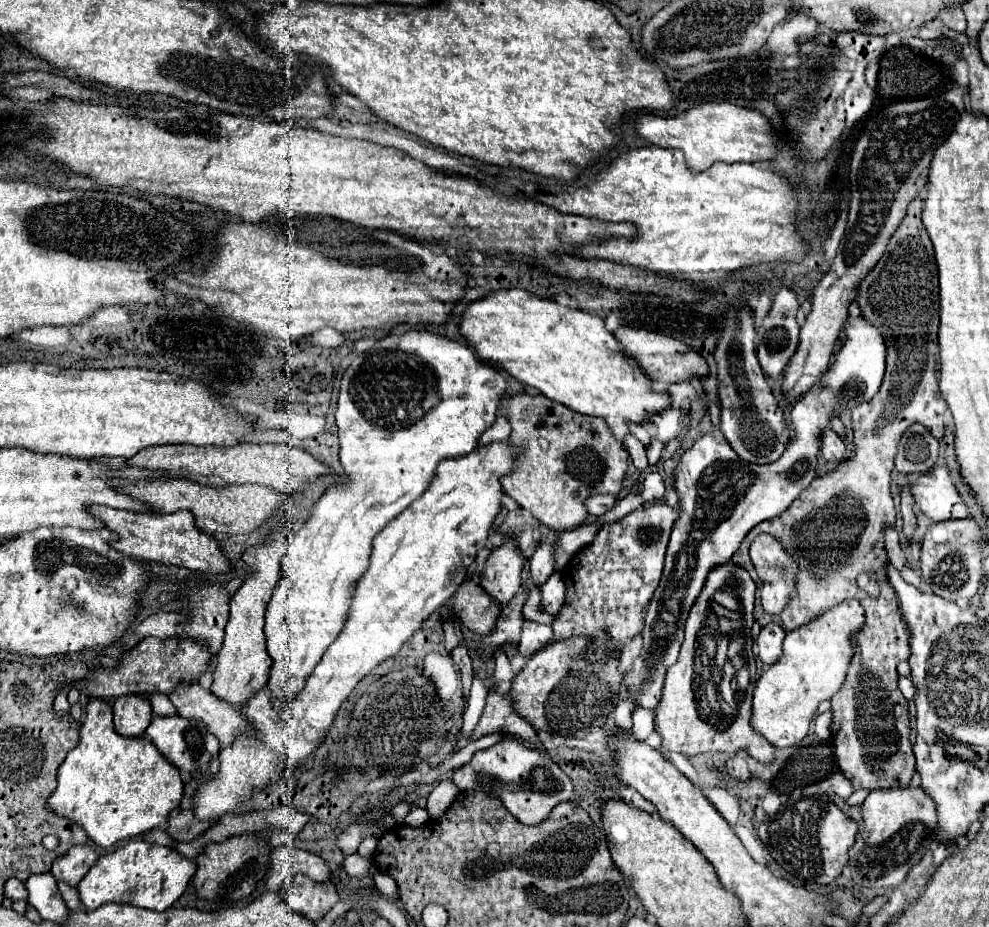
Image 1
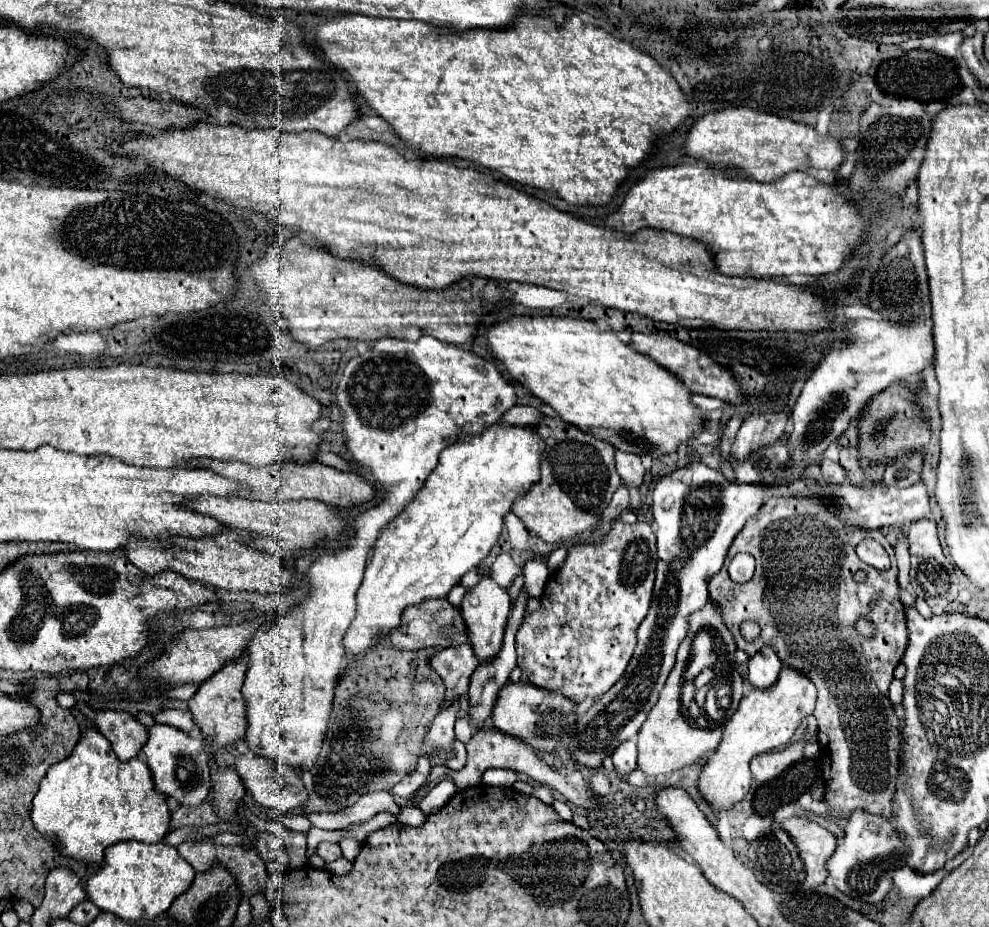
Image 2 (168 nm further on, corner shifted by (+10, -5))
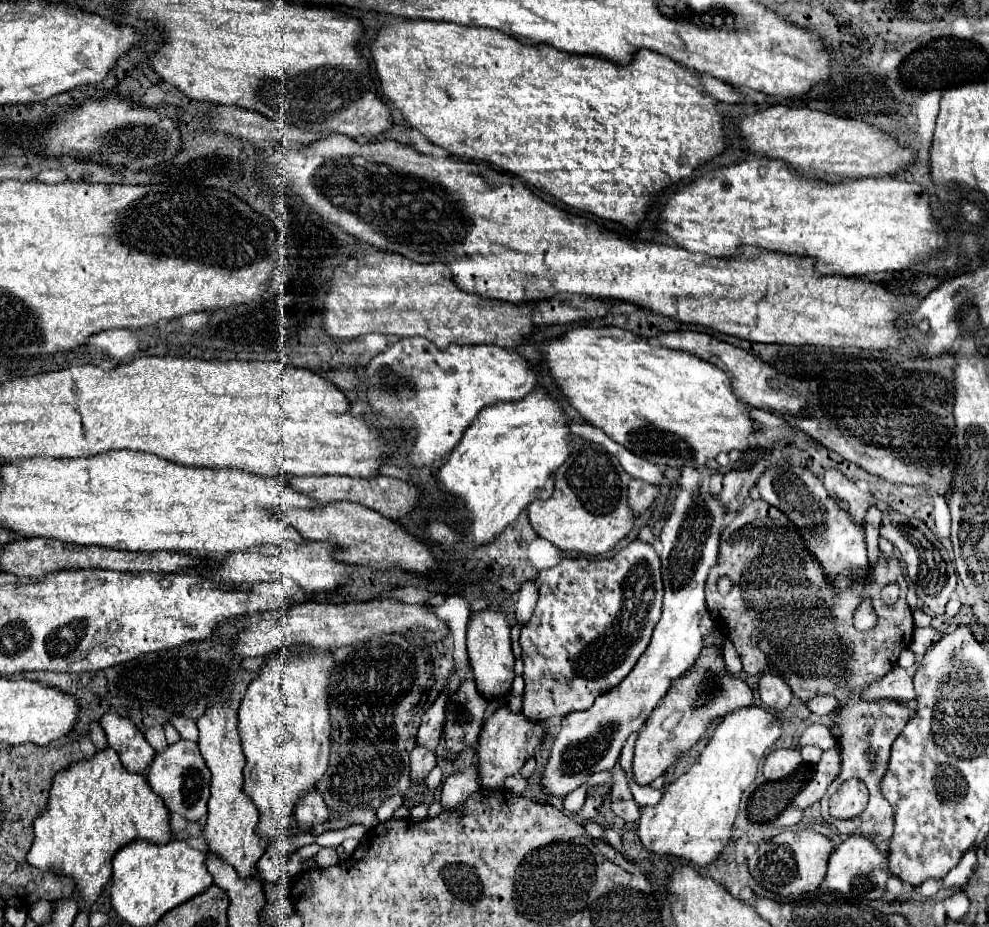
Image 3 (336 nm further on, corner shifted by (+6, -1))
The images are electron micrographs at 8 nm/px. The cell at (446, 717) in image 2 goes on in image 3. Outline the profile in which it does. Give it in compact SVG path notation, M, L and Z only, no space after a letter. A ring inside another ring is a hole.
M416 747L410 753L410 781L412 785L422 785L428 773L436 767L436 755L432 751L426 751L422 747Z

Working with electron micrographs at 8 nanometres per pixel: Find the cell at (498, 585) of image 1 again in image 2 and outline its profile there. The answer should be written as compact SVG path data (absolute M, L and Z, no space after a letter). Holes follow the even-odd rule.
M486 575L478 581L476 587L466 591L460 609L462 609L462 617L466 621L470 643L474 647L476 657L480 661L492 659L502 645L502 635L504 635L508 613L510 613L510 595L508 595L508 591L504 587L500 587L492 577Z

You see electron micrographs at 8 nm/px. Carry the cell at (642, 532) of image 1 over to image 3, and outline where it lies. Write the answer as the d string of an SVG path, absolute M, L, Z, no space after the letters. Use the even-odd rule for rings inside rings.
M640 539L630 541L620 553L616 553L612 559L564 559L560 565L552 567L552 569L544 569L540 571L540 597L538 597L538 605L534 609L534 615L530 619L528 625L522 627L520 633L520 645L522 645L522 661L524 661L524 699L522 699L522 715L530 721L542 721L548 717L564 717L572 711L584 711L588 707L592 707L594 699L604 693L610 691L612 687L616 687L636 665L636 661L640 659L640 655L646 651L652 631L660 619L662 613L662 595L664 595L664 587L662 587L662 577L660 577L660 559L656 557L656 551L650 543L644 543Z

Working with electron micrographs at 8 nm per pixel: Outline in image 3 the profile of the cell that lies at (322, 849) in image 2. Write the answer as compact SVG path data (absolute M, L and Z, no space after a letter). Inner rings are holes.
M322 847L316 853L316 863L318 863L318 867L332 867L332 865L336 865L338 863L336 849L334 847Z

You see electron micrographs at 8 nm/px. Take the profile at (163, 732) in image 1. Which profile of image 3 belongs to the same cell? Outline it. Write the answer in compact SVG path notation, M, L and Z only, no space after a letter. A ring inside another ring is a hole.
M178 741L166 751L156 753L148 775L148 785L154 793L164 799L164 805L170 813L180 813L186 821L200 821L206 815L206 803L210 797L210 771L200 755L200 749L192 741Z

